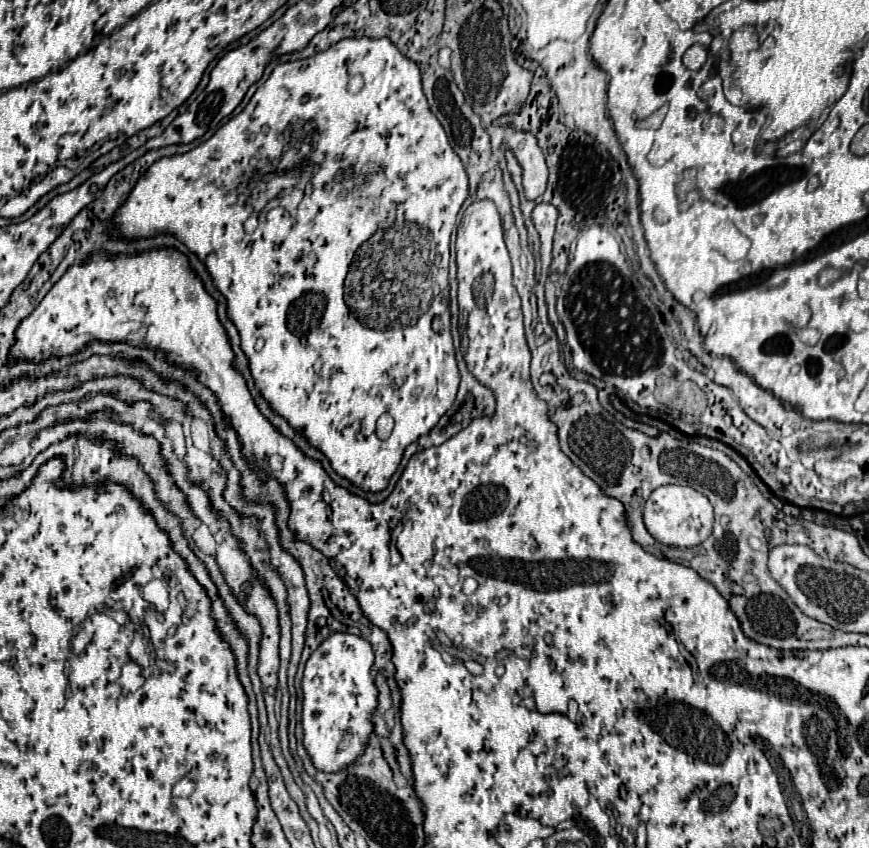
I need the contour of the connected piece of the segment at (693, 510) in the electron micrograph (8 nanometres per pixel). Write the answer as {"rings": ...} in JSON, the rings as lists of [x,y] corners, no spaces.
{"rings":[[[662,485],[652,491],[644,507],[644,523],[648,533],[664,545],[672,547],[696,547],[702,543],[714,525],[714,511],[706,495],[684,485]]]}

